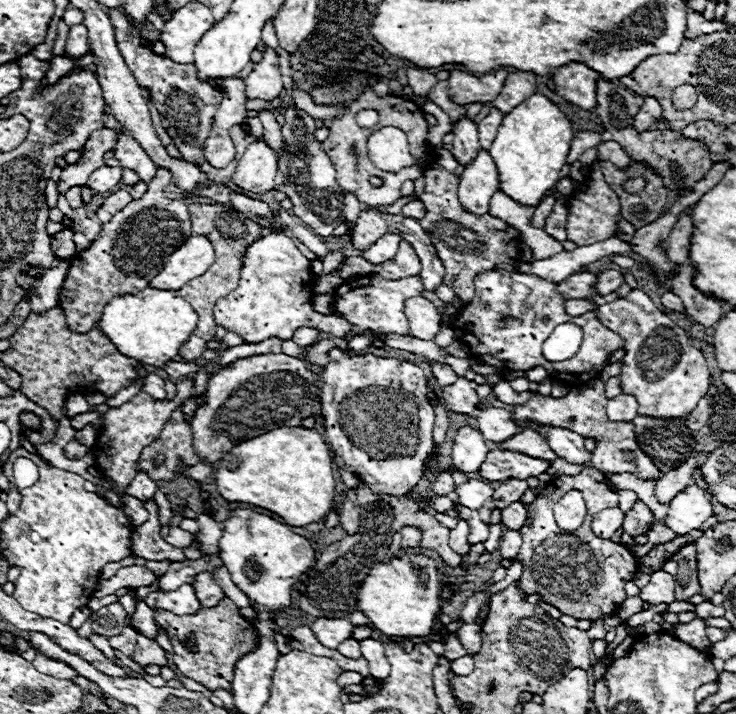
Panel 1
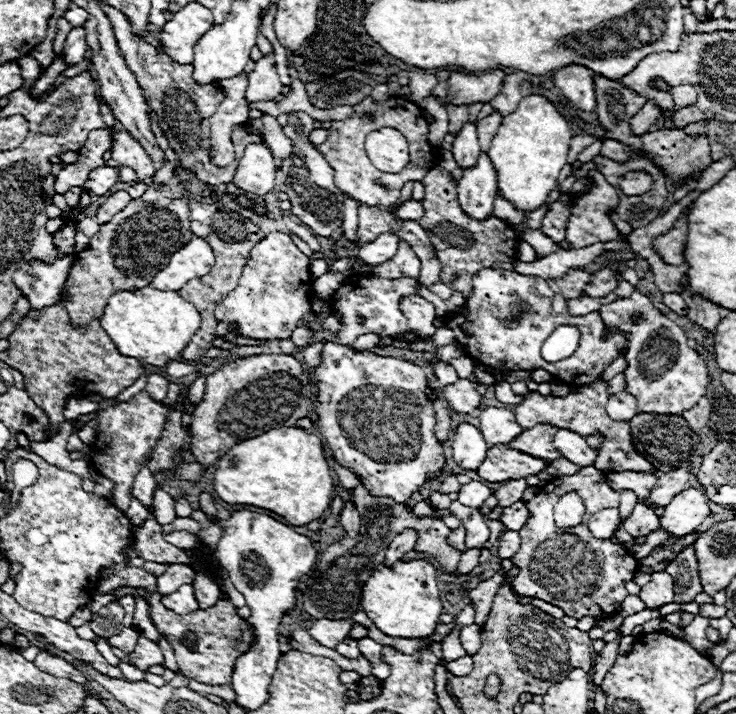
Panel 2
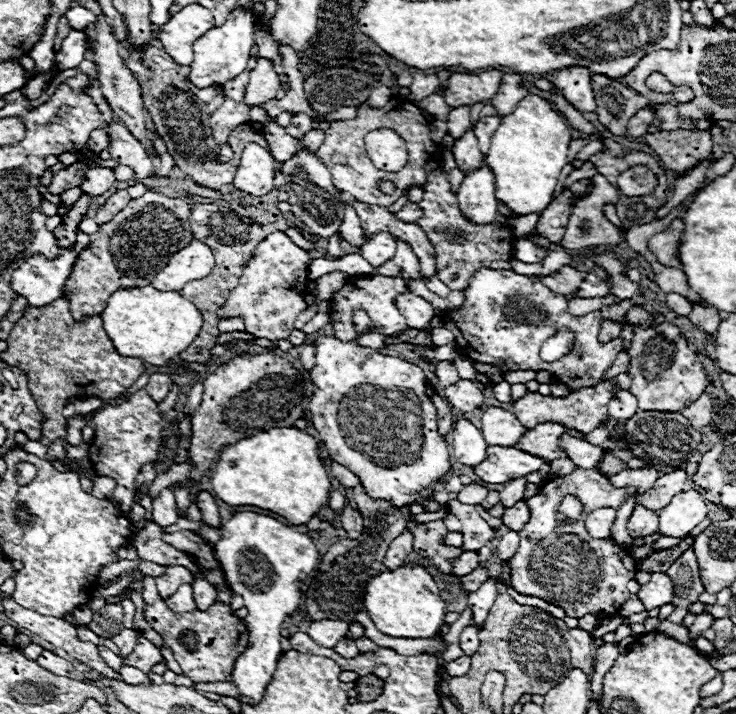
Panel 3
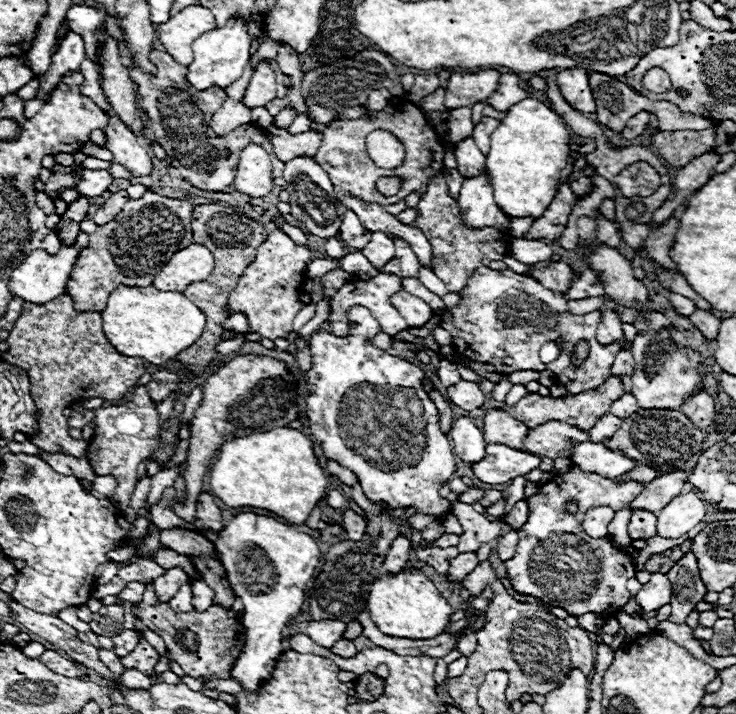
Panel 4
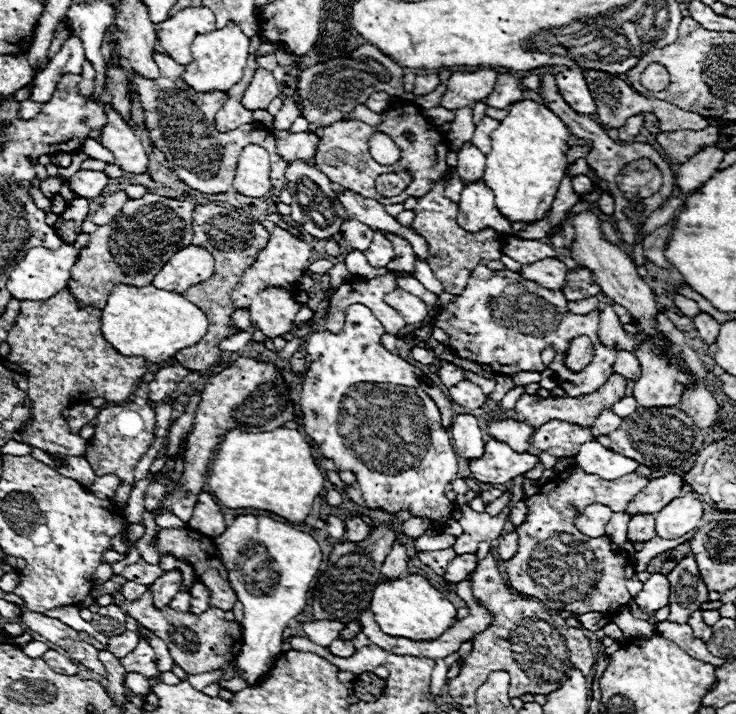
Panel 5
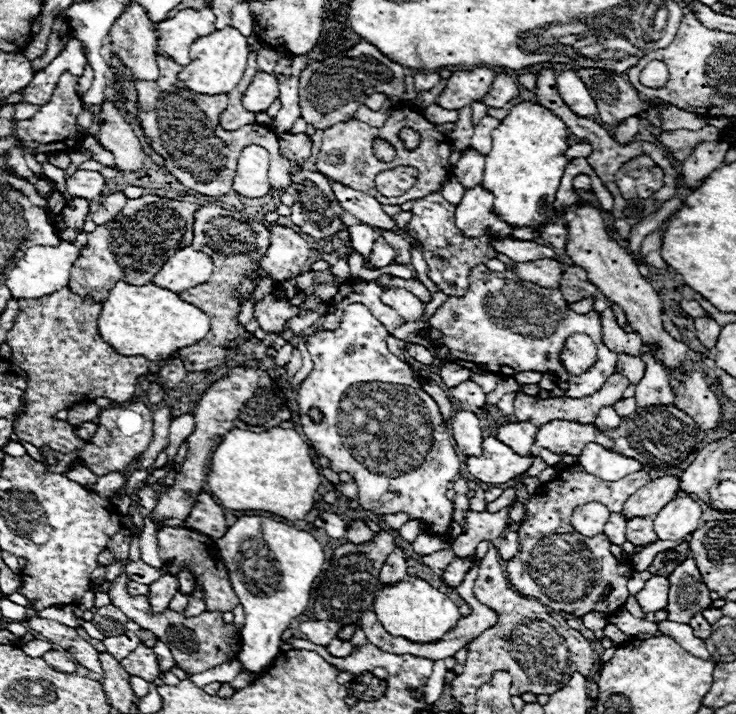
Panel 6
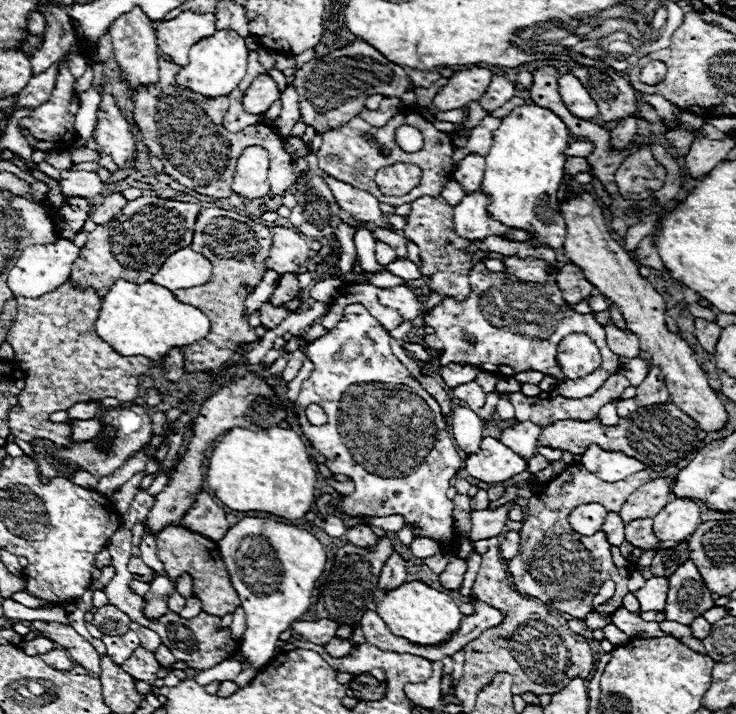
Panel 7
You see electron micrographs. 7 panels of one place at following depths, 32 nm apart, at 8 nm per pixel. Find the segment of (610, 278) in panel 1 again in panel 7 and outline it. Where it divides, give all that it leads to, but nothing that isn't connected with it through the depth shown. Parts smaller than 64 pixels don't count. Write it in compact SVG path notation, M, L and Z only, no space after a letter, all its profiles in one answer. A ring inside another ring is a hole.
M564 264L564 266L560 268L558 276L556 276L556 282L558 282L558 288L560 288L560 292L562 292L564 302L566 302L570 308L574 308L578 302L586 300L588 296L598 294L596 286L592 286L592 284L584 278L582 270L580 270L578 266L574 266L574 264Z

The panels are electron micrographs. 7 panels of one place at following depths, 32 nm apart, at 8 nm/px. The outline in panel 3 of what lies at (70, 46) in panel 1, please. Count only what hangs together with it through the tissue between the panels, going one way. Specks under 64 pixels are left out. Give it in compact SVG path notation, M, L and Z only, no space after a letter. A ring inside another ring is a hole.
M72 30L64 38L60 52L56 52L56 56L54 56L54 64L58 66L56 76L68 68L76 68L84 60L84 54L86 54L86 38L82 32Z

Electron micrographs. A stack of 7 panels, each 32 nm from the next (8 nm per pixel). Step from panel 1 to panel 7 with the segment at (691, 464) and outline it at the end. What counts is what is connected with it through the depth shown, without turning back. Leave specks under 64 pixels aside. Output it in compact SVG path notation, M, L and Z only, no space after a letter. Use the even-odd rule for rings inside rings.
M664 478L650 480L648 484L640 486L640 490L636 490L622 504L618 514L624 522L624 526L628 526L628 522L632 522L636 518L654 518L668 504L668 500L672 500L670 482Z

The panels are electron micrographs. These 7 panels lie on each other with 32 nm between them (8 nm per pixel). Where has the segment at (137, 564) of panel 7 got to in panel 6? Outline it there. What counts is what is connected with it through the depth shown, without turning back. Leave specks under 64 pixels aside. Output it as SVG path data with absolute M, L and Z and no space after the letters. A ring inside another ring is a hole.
M142 560L130 562L130 564L125 566L125 572L131 580L142 582L142 584L150 584L150 582L154 582L156 578L160 578L160 574L162 574L162 570L156 570L156 568L152 568L152 566L144 564Z

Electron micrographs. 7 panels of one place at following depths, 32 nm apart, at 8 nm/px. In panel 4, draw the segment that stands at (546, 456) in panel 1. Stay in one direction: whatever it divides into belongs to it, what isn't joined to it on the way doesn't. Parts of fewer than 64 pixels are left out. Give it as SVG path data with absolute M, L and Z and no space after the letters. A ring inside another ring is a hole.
M546 422L542 426L536 426L528 438L524 440L524 446L532 454L544 454L550 458L570 458L572 454L572 442L584 442L590 440L590 432L578 430L576 426L568 426L566 422Z

